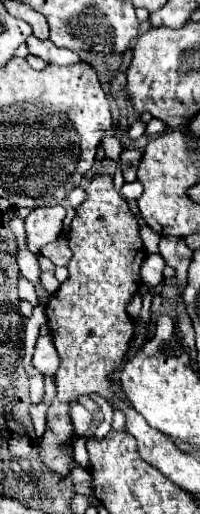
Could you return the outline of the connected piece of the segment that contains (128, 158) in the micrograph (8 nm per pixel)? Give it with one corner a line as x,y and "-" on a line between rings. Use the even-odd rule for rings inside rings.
128,148
120,154
120,168
126,182
136,180
136,166
140,164
140,154
144,154
144,150
136,150
136,148

